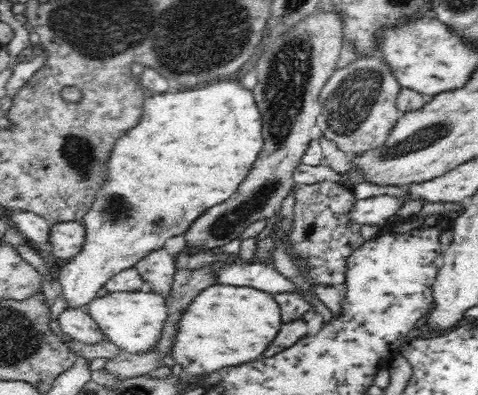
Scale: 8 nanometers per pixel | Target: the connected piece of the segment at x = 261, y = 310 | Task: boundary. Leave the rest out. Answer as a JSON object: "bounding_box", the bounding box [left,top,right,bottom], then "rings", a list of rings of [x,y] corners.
{"bounding_box":[170,283,280,379],"rings":[[[216,283],[202,290],[178,320],[170,361],[180,365],[184,374],[203,379],[226,366],[248,362],[252,354],[262,354],[280,330],[280,308],[270,293]]]}

